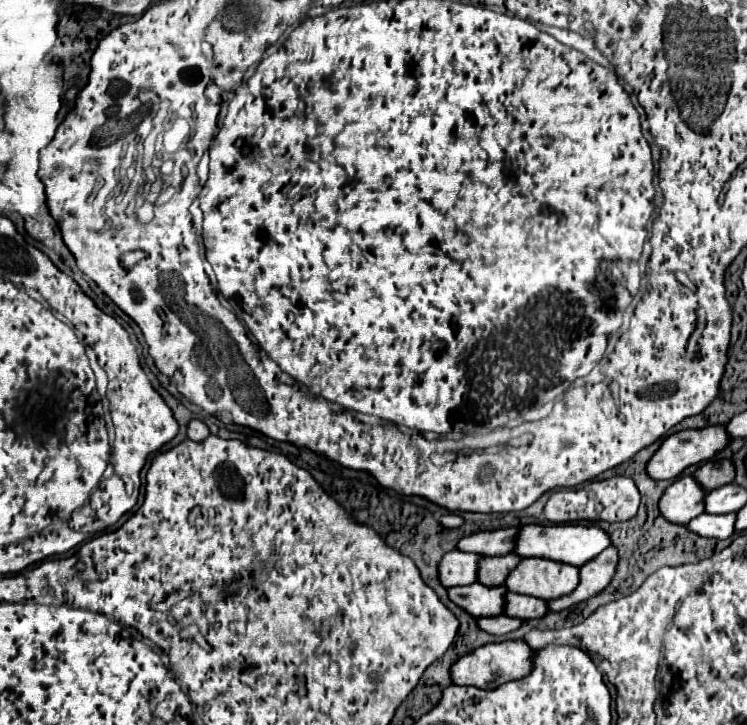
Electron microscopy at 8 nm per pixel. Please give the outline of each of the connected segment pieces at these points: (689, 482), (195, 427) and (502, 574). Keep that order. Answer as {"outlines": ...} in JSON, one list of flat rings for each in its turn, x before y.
{"outlines":[[[693,477,675,479,659,499,661,515,675,525,687,525,691,519,703,513,705,491,695,483]],[[191,421,189,423,189,429,187,429,187,437,191,439,191,441,205,441,207,437,209,437,209,429,207,429,207,425,203,423,203,421]],[[507,553,501,557,481,557,477,565,477,581,487,587,499,587,519,565,519,561,521,557,517,557,515,553]]]}

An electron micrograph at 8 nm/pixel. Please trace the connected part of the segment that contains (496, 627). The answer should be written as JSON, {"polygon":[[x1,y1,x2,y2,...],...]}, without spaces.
{"polygon":[[509,615,481,617,481,619,477,619,477,625,479,625,479,629,483,629,485,633,491,633,491,635,507,635,507,633,519,629,521,619,513,619]]}

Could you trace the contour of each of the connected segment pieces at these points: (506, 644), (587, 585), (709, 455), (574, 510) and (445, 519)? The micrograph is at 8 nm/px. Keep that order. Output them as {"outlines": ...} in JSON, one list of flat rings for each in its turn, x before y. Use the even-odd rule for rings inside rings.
{"outlines":[[[501,641,501,643,487,643,477,647,475,651,459,657,451,665,451,681,453,685,465,687,479,687,479,689,495,689,507,681,521,679,531,671,531,655,533,651,529,645,519,641]],[[613,547,603,549,599,555,595,555,585,565,579,567,579,585,569,595,547,601,547,607,551,611,563,611,571,605,587,601,589,597,605,589,605,585,611,581,615,573,615,567,617,567,617,549]],[[717,425,717,427,705,427,705,429,689,429,689,431,679,431,679,433,673,433,669,435,661,447,655,451,655,455,649,459,645,471,651,479,659,481,659,479,675,479,679,477,679,473,683,469,687,469,689,465,697,465,697,463,703,463,703,461,709,461,713,459,725,445,729,445,729,437,725,437,725,427]],[[611,477,605,481,591,481,581,489,561,489,551,495,545,505,545,519,551,523,571,523,571,521,629,521,639,509,639,489,629,481,629,477]],[[445,513,445,515,441,515,441,517,437,519,437,523,439,523,441,527,445,527,445,529,453,529,453,527,461,527,463,519,461,519,459,515,455,515,455,513]]]}

